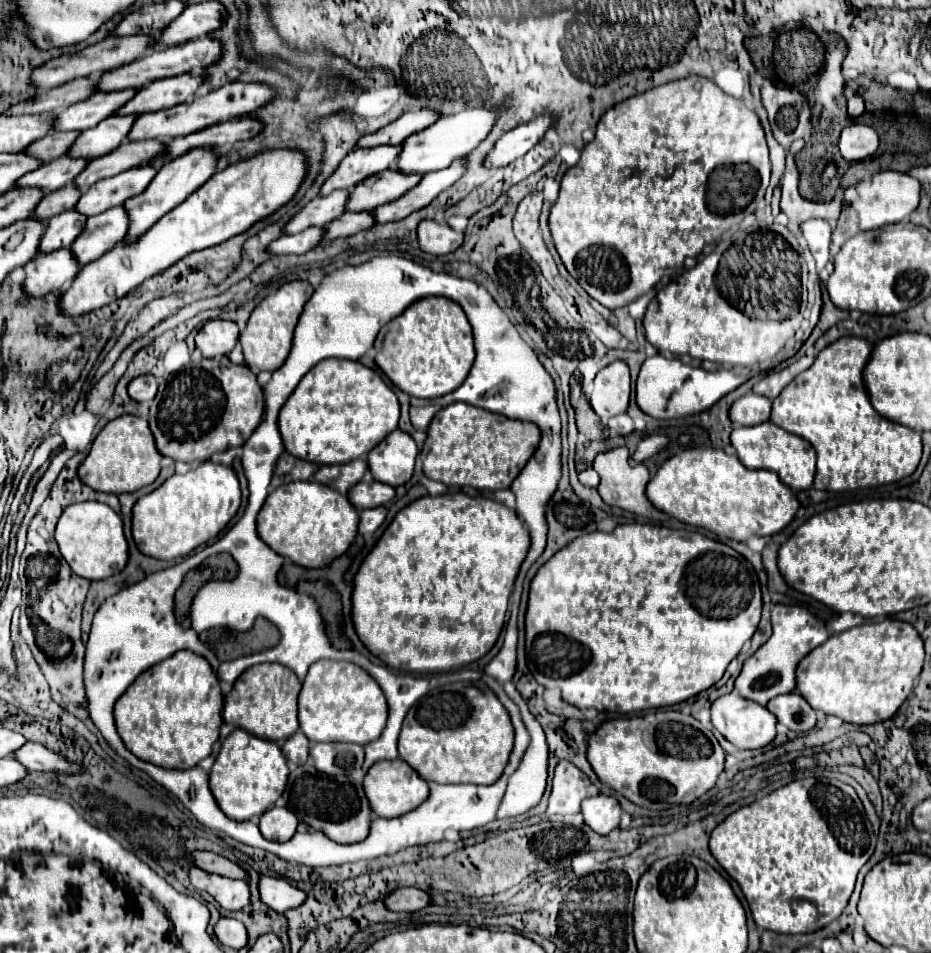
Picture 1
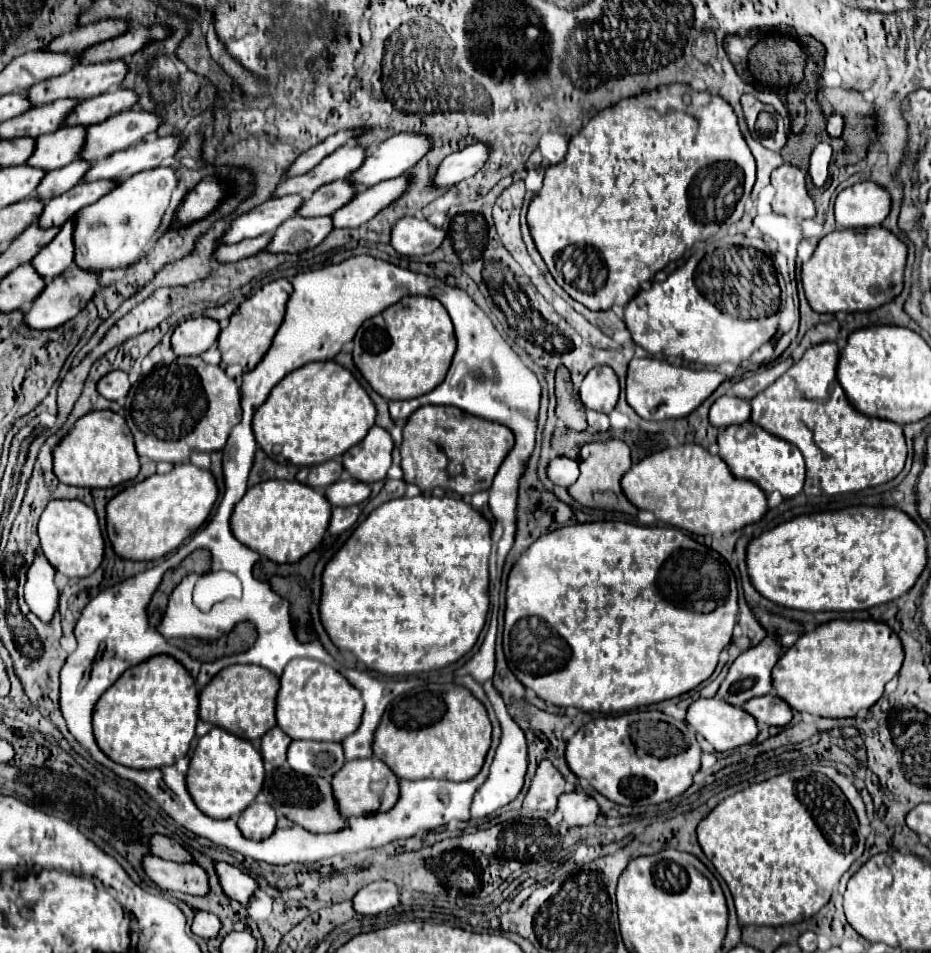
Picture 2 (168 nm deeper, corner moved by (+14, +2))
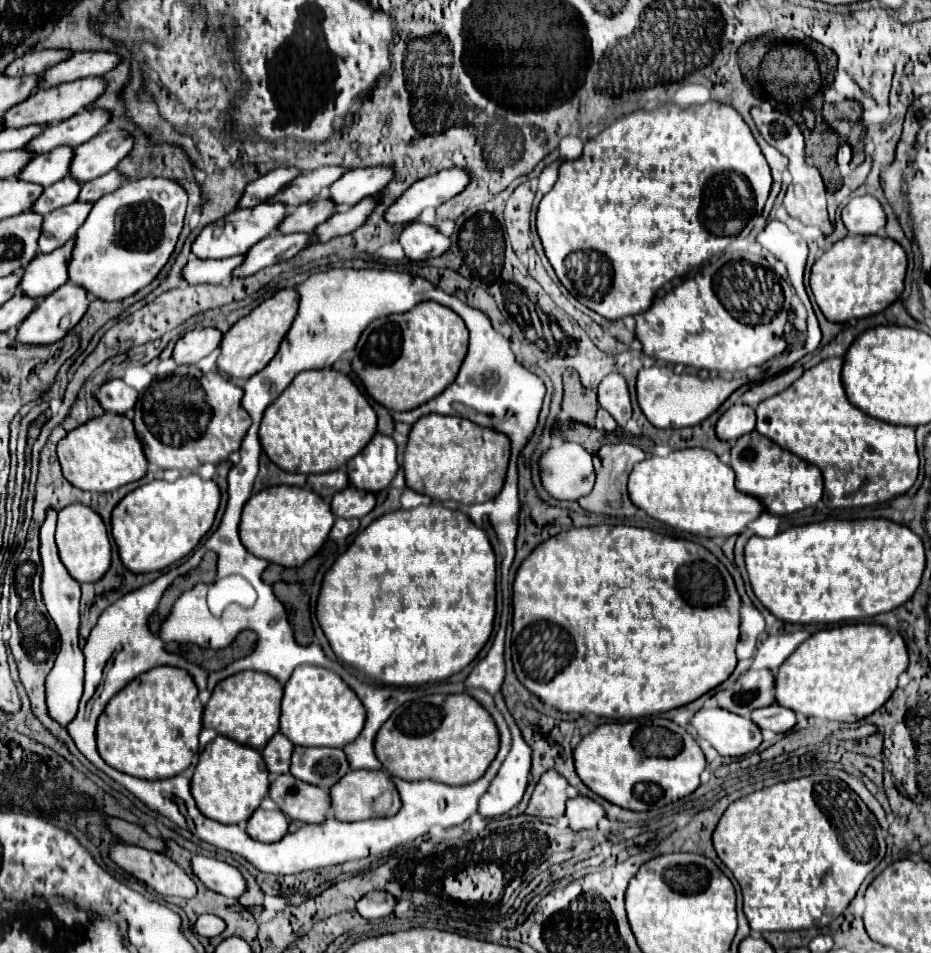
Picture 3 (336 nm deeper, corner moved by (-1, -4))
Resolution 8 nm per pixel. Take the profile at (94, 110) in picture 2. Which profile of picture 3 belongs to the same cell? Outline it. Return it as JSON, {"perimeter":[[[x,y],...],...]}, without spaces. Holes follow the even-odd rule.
{"perimeter":[[[82,110],[72,118],[66,118],[60,124],[52,124],[44,128],[44,134],[38,134],[24,146],[24,150],[32,150],[32,154],[44,154],[58,146],[76,148],[86,140],[94,138],[100,128],[108,124],[108,114],[104,110]]]}

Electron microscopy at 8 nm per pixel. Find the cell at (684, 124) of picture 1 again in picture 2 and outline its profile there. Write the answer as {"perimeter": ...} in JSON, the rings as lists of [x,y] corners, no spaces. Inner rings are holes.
{"perimeter":[[[663,84],[651,92],[643,92],[641,96],[631,96],[631,98],[619,100],[617,104],[605,108],[601,114],[593,116],[577,136],[571,138],[567,156],[559,164],[553,164],[547,168],[543,188],[529,204],[527,222],[529,222],[531,236],[535,240],[535,246],[537,246],[539,254],[543,256],[549,272],[557,280],[557,284],[571,298],[575,298],[589,310],[609,310],[613,304],[625,306],[640,291],[641,284],[650,281],[671,260],[677,260],[697,240],[707,240],[709,236],[717,234],[721,230],[721,226],[737,222],[743,216],[743,206],[751,194],[753,184],[755,184],[755,158],[739,130],[733,108],[721,96],[711,94],[707,90],[703,90],[703,92],[693,90],[691,86],[685,86],[685,84]]]}

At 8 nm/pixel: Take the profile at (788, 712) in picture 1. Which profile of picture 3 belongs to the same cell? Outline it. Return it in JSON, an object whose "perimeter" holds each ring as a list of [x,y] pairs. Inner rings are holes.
{"perimeter":[[[772,704],[766,708],[758,708],[752,712],[752,722],[756,722],[756,726],[760,726],[760,730],[772,730],[776,734],[784,734],[788,730],[794,728],[796,724],[796,716],[792,710]]]}

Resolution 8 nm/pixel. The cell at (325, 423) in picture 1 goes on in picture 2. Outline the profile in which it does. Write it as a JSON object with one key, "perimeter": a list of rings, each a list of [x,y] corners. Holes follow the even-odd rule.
{"perimeter":[[[329,360],[289,372],[255,412],[253,432],[271,460],[313,466],[339,458],[353,444],[359,444],[375,424],[375,416],[375,404],[359,380],[345,366]]]}

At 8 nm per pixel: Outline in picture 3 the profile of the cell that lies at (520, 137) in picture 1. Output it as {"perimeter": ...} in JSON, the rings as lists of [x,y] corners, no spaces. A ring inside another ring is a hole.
{"perimeter":[[[462,168],[442,170],[428,178],[416,180],[384,214],[390,224],[414,222],[424,208],[438,208],[454,194],[462,192],[468,184],[470,174]]]}

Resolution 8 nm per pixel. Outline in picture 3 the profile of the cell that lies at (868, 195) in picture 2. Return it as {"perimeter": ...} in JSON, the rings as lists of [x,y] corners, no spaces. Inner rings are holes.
{"perimeter":[[[862,196],[852,198],[842,208],[842,222],[850,234],[880,234],[886,224],[886,214],[876,198]]]}

